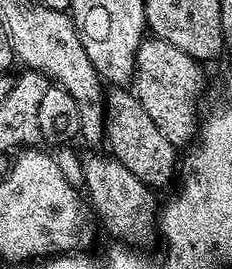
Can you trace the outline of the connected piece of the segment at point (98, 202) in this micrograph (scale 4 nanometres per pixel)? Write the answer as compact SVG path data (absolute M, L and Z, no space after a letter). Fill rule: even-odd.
M85 153L81 157L81 177L89 188L88 204L94 214L97 212L101 216L101 223L106 231L117 237L113 239L120 239L129 247L145 247L141 245L147 244L153 233L155 237L155 226L159 221L158 194L150 186L135 179L135 175L131 175L131 171L123 167L123 163L102 153Z

